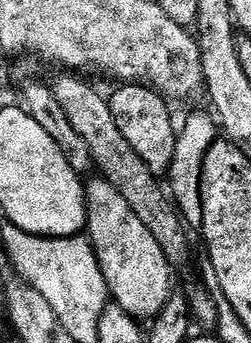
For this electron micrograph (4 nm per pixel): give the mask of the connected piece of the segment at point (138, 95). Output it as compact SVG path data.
M123 83L118 88L115 94L110 94L109 100L113 119L117 119L117 128L121 130L121 135L125 135L129 147L133 147L133 151L137 151L141 159L145 159L149 171L156 175L170 174L177 147L177 121L175 125L174 119L171 118L172 106L168 98L150 85Z

